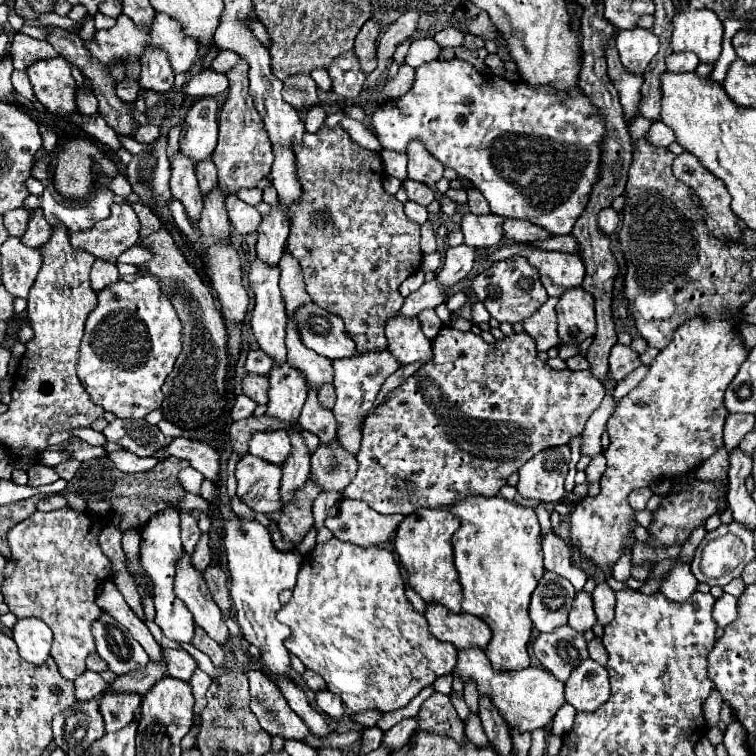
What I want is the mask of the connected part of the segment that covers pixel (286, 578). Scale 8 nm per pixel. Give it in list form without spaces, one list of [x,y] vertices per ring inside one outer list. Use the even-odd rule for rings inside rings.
[[[232,518],[224,526],[224,546],[230,570],[230,598],[234,602],[236,620],[242,628],[244,640],[260,650],[260,664],[262,670],[272,676],[290,678],[290,652],[284,646],[284,640],[290,636],[290,628],[276,620],[276,612],[280,610],[278,594],[282,588],[294,588],[296,574],[300,570],[302,556],[300,552],[280,552],[274,548],[268,528],[260,522],[242,522]]]

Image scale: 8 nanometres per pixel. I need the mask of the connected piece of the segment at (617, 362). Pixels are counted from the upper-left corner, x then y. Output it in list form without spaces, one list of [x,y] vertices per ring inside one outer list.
[[[614,344],[612,352],[610,352],[610,370],[608,370],[608,378],[614,384],[622,382],[630,372],[634,372],[640,366],[640,356],[630,348],[630,346],[622,346],[622,344]]]

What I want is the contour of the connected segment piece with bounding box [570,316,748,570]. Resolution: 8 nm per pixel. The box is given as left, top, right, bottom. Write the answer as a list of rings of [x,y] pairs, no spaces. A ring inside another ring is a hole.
[[[696,318],[684,322],[672,336],[672,342],[656,356],[656,360],[650,366],[650,372],[646,378],[630,392],[626,394],[618,406],[614,416],[608,420],[608,434],[610,434],[610,446],[604,450],[606,458],[606,472],[600,478],[600,494],[590,498],[582,498],[576,508],[570,514],[570,546],[576,548],[582,556],[590,558],[598,568],[610,570],[620,556],[624,554],[624,544],[634,544],[634,528],[636,522],[636,510],[630,506],[628,496],[638,490],[646,488],[652,482],[658,482],[666,476],[666,480],[682,478],[690,472],[694,472],[702,462],[706,462],[718,448],[724,446],[722,442],[722,426],[728,416],[728,410],[724,406],[724,392],[732,378],[736,376],[740,364],[746,360],[748,352],[742,344],[742,340],[734,332],[734,324],[740,318],[734,320],[710,320],[710,318]]]

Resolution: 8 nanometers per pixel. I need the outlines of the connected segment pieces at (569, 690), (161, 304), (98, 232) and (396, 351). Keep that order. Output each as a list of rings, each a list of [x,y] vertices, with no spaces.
[[[584,660],[566,682],[566,702],[578,712],[596,712],[610,696],[608,672],[594,660]]]
[[[138,272],[132,280],[120,278],[98,294],[98,304],[86,320],[84,338],[78,356],[78,378],[84,384],[96,406],[112,412],[116,418],[146,418],[162,404],[162,384],[174,368],[178,354],[182,352],[182,324],[176,316],[176,308],[164,296],[158,276],[150,272]]]
[[[126,202],[124,204],[112,204],[112,216],[96,222],[94,228],[90,228],[86,232],[72,232],[70,234],[70,244],[74,248],[90,252],[92,256],[108,260],[108,262],[114,262],[126,248],[130,248],[138,240],[140,240],[140,222],[138,222],[138,216],[132,210],[132,206]]]
[[[396,314],[386,324],[386,338],[388,350],[400,366],[432,358],[432,342],[424,336],[418,318],[404,318]]]

